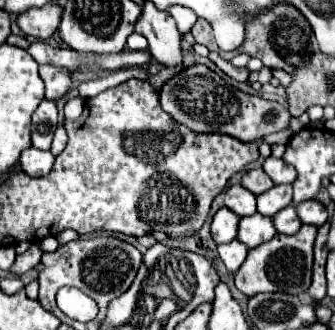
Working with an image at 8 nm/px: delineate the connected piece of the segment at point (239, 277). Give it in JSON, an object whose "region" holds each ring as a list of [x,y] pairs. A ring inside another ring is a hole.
{"region":[[[303,224],[301,230],[293,236],[275,234],[269,242],[249,250],[247,260],[235,272],[235,286],[245,296],[253,296],[259,292],[287,292],[287,294],[303,294],[311,286],[311,270],[313,270],[313,242],[317,236],[317,228]]]}

